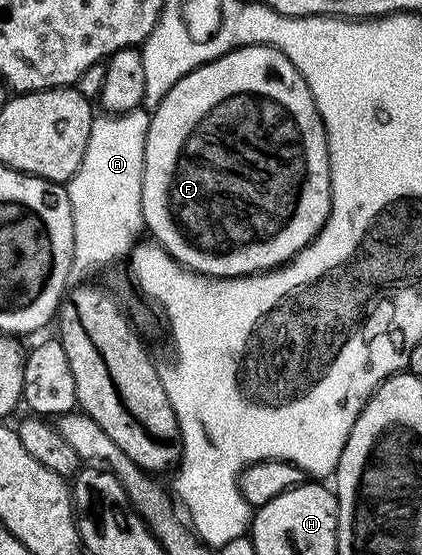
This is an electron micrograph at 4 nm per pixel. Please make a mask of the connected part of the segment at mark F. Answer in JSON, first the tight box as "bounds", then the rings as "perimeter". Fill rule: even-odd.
{"bounds":[142,45,330,279],"perimeter":[[[252,45],[251,47],[235,47],[234,50],[224,53],[218,59],[205,63],[203,67],[197,67],[194,71],[182,78],[171,91],[160,101],[160,105],[153,108],[150,117],[150,128],[148,129],[148,137],[146,138],[146,148],[144,149],[144,169],[142,170],[142,221],[147,232],[152,234],[153,242],[156,242],[172,256],[173,259],[181,266],[187,267],[190,271],[195,271],[197,275],[211,275],[214,279],[235,279],[241,275],[257,275],[263,271],[277,269],[284,263],[289,263],[294,256],[301,253],[307,245],[309,245],[317,235],[322,232],[322,226],[326,223],[326,218],[330,212],[330,162],[328,161],[328,145],[326,144],[326,130],[322,124],[320,113],[316,109],[316,101],[312,97],[312,93],[308,89],[308,85],[304,81],[304,77],[296,69],[296,65],[292,65],[292,61],[288,61],[288,57],[284,57],[284,53],[280,53],[274,47],[266,45]]]}

